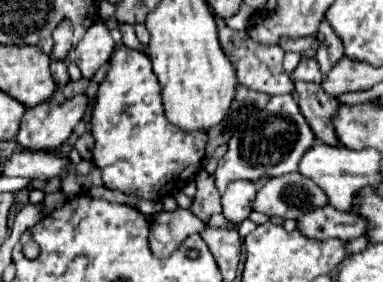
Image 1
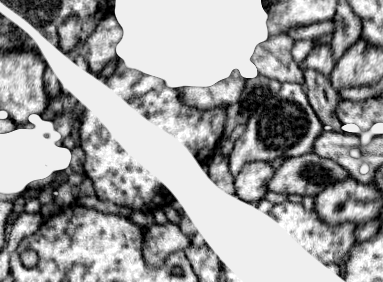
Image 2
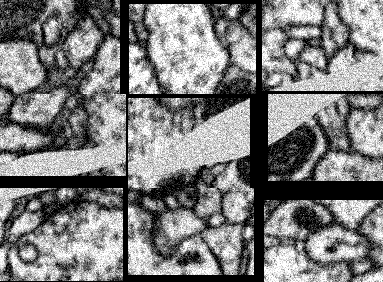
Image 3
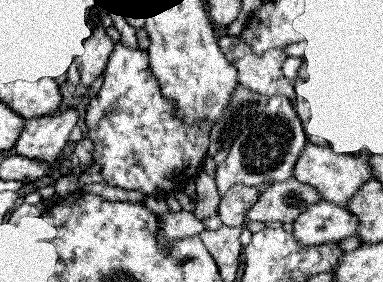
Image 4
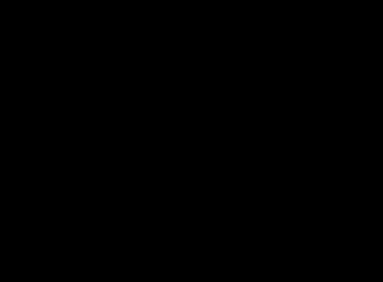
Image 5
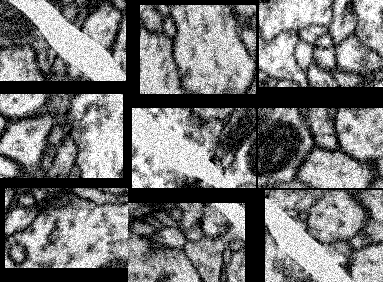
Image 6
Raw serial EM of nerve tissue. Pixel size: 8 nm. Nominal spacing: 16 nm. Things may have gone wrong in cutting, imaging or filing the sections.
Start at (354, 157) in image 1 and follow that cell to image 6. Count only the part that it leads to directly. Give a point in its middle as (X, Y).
(340, 177)

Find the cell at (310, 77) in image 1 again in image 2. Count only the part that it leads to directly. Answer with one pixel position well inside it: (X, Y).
(321, 58)

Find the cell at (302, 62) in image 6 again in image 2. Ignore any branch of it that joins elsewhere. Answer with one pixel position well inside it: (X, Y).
(301, 50)

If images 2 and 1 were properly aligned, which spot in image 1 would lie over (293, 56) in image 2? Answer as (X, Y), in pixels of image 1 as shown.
(284, 68)

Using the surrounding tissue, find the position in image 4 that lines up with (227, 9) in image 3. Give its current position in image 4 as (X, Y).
(229, 25)

